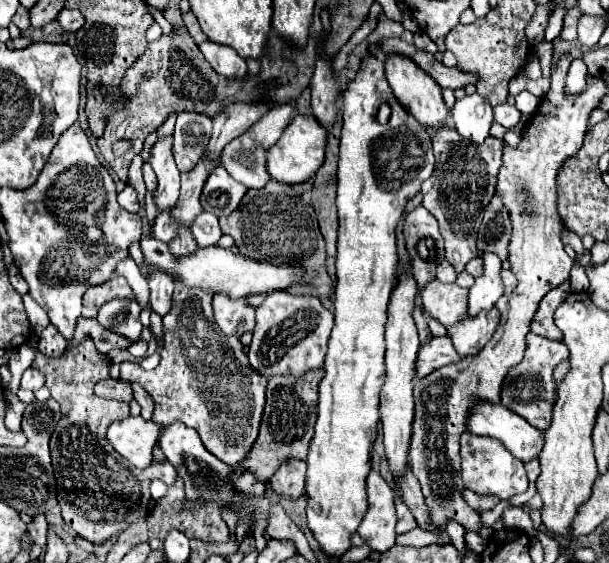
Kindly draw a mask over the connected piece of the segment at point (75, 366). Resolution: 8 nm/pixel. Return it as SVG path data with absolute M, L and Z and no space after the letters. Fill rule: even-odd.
M85 336L79 346L67 348L67 352L59 358L47 358L37 352L37 358L33 362L33 368L39 368L45 374L45 386L59 402L63 414L59 424L55 426L55 432L51 434L51 458L61 514L63 520L77 532L77 536L93 544L103 544L111 540L119 532L127 530L135 520L147 516L147 506L151 502L149 484L153 478L163 480L167 486L173 486L177 480L177 470L169 460L153 462L149 468L139 470L133 464L125 462L107 442L105 432L109 424L129 416L129 404L103 400L97 398L93 392L95 382L99 382L101 378L109 378L109 366L109 358L95 348L89 336ZM103 498L119 498L119 510L103 510L103 526L99 526L99 510L89 510L89 506L93 506L95 500Z

